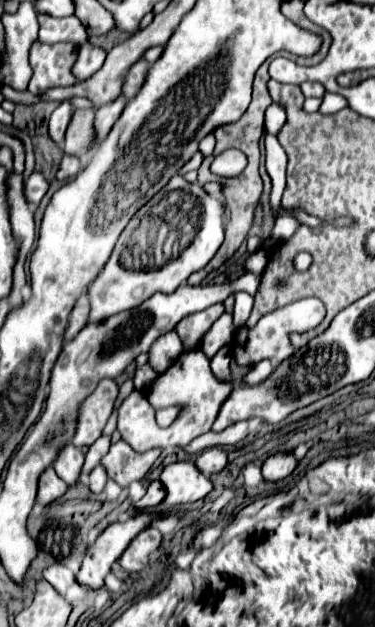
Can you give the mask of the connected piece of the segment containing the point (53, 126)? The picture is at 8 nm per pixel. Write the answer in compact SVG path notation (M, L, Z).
M62 102L50 116L50 136L54 142L62 142L64 140L64 132L72 120L74 114L74 106L70 102Z

